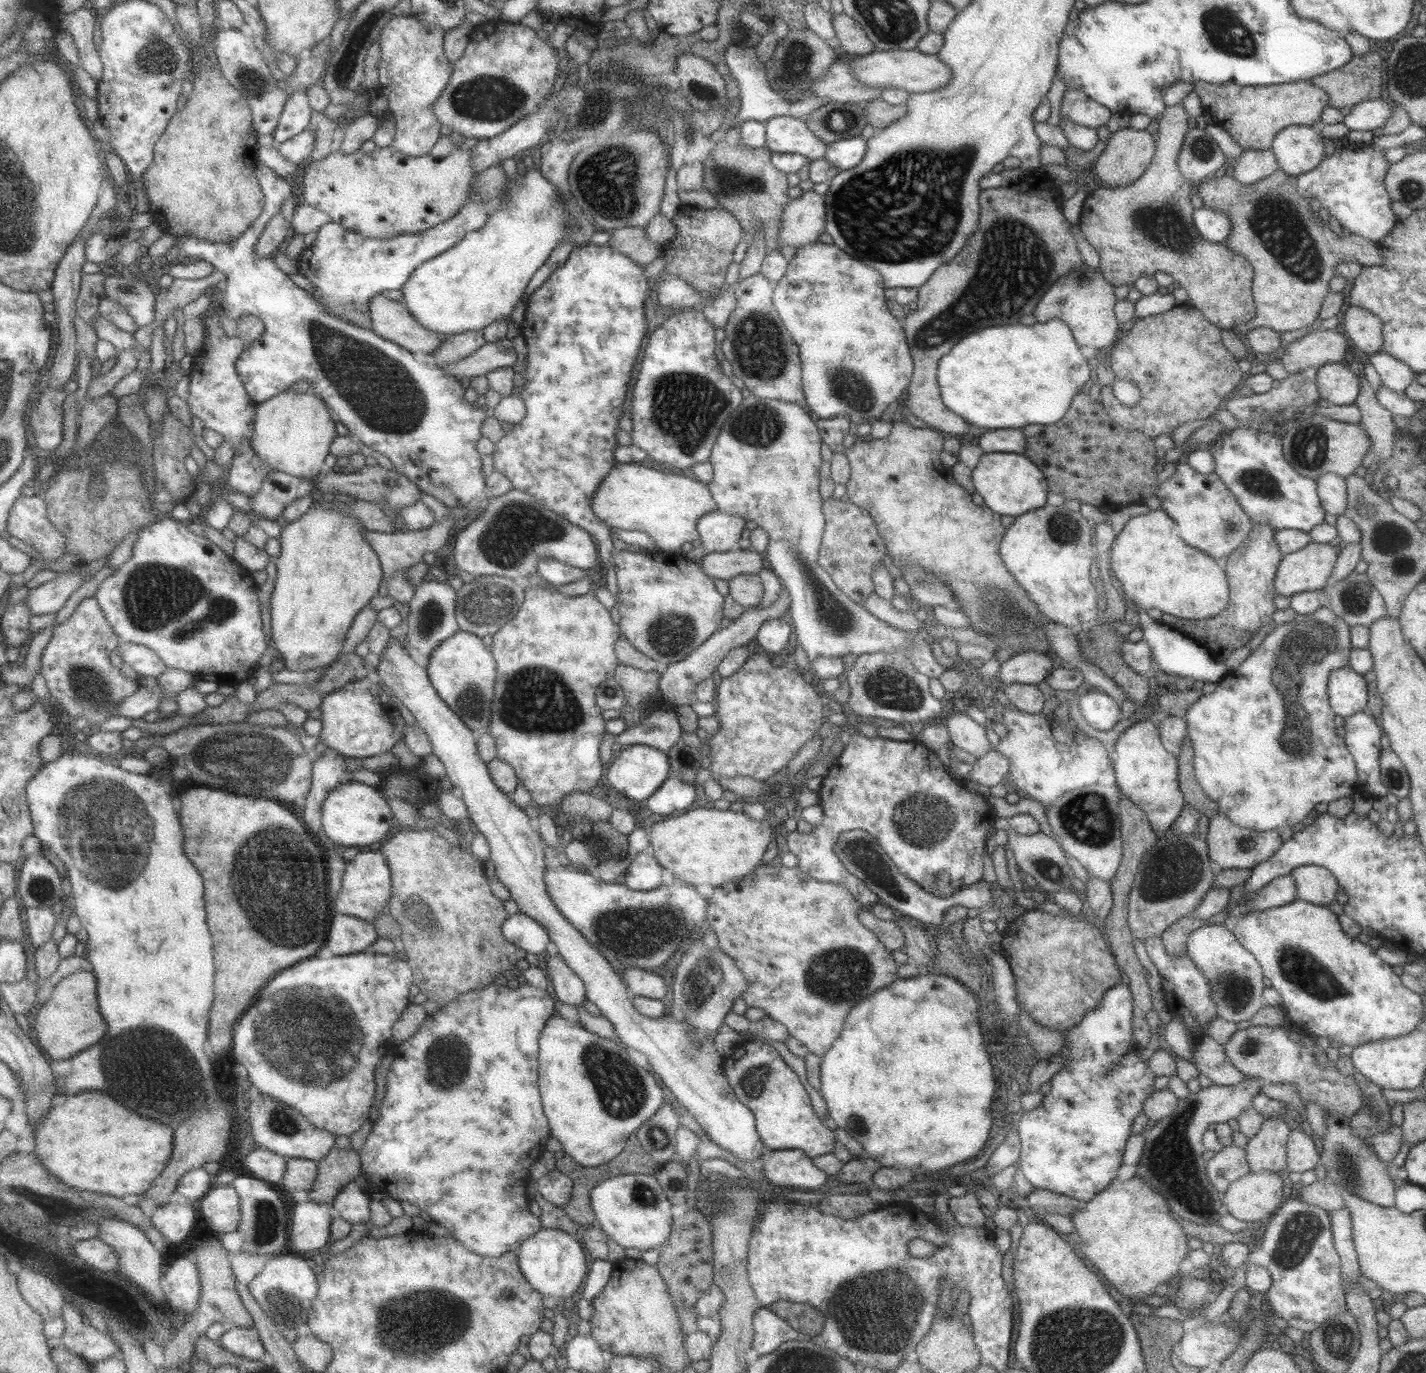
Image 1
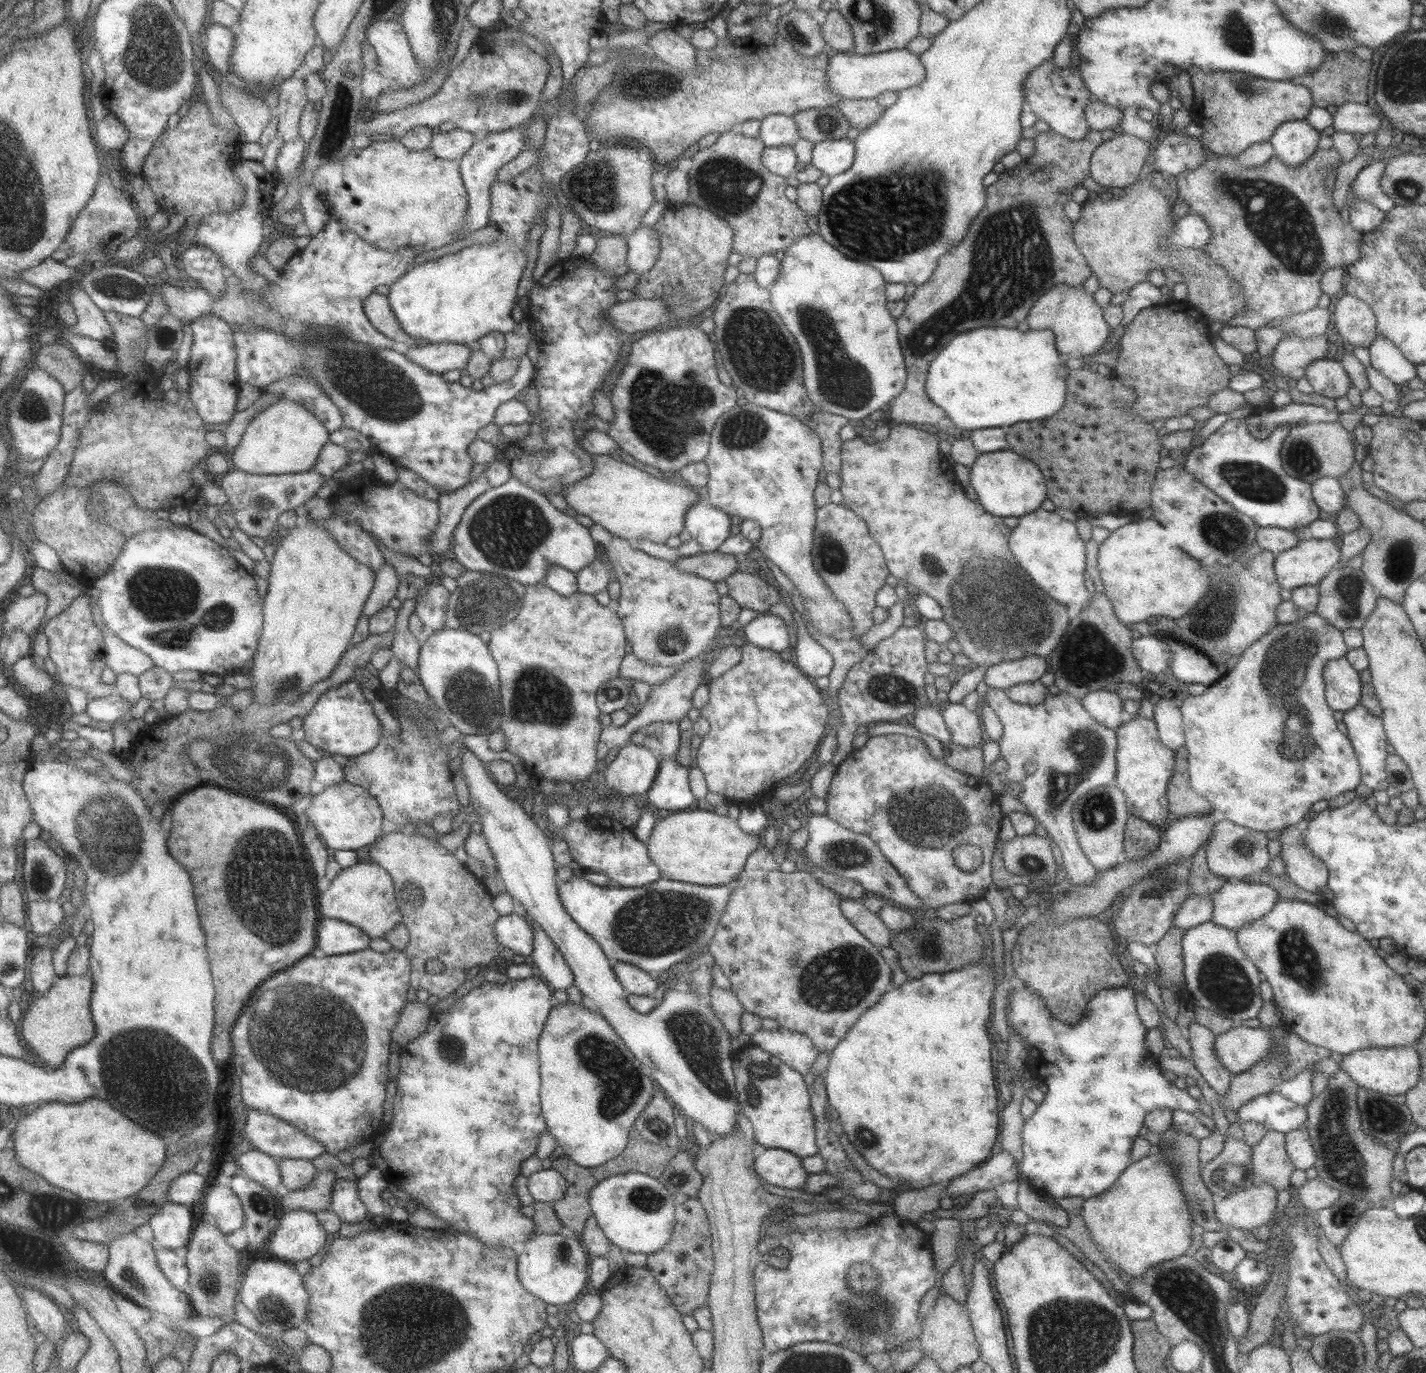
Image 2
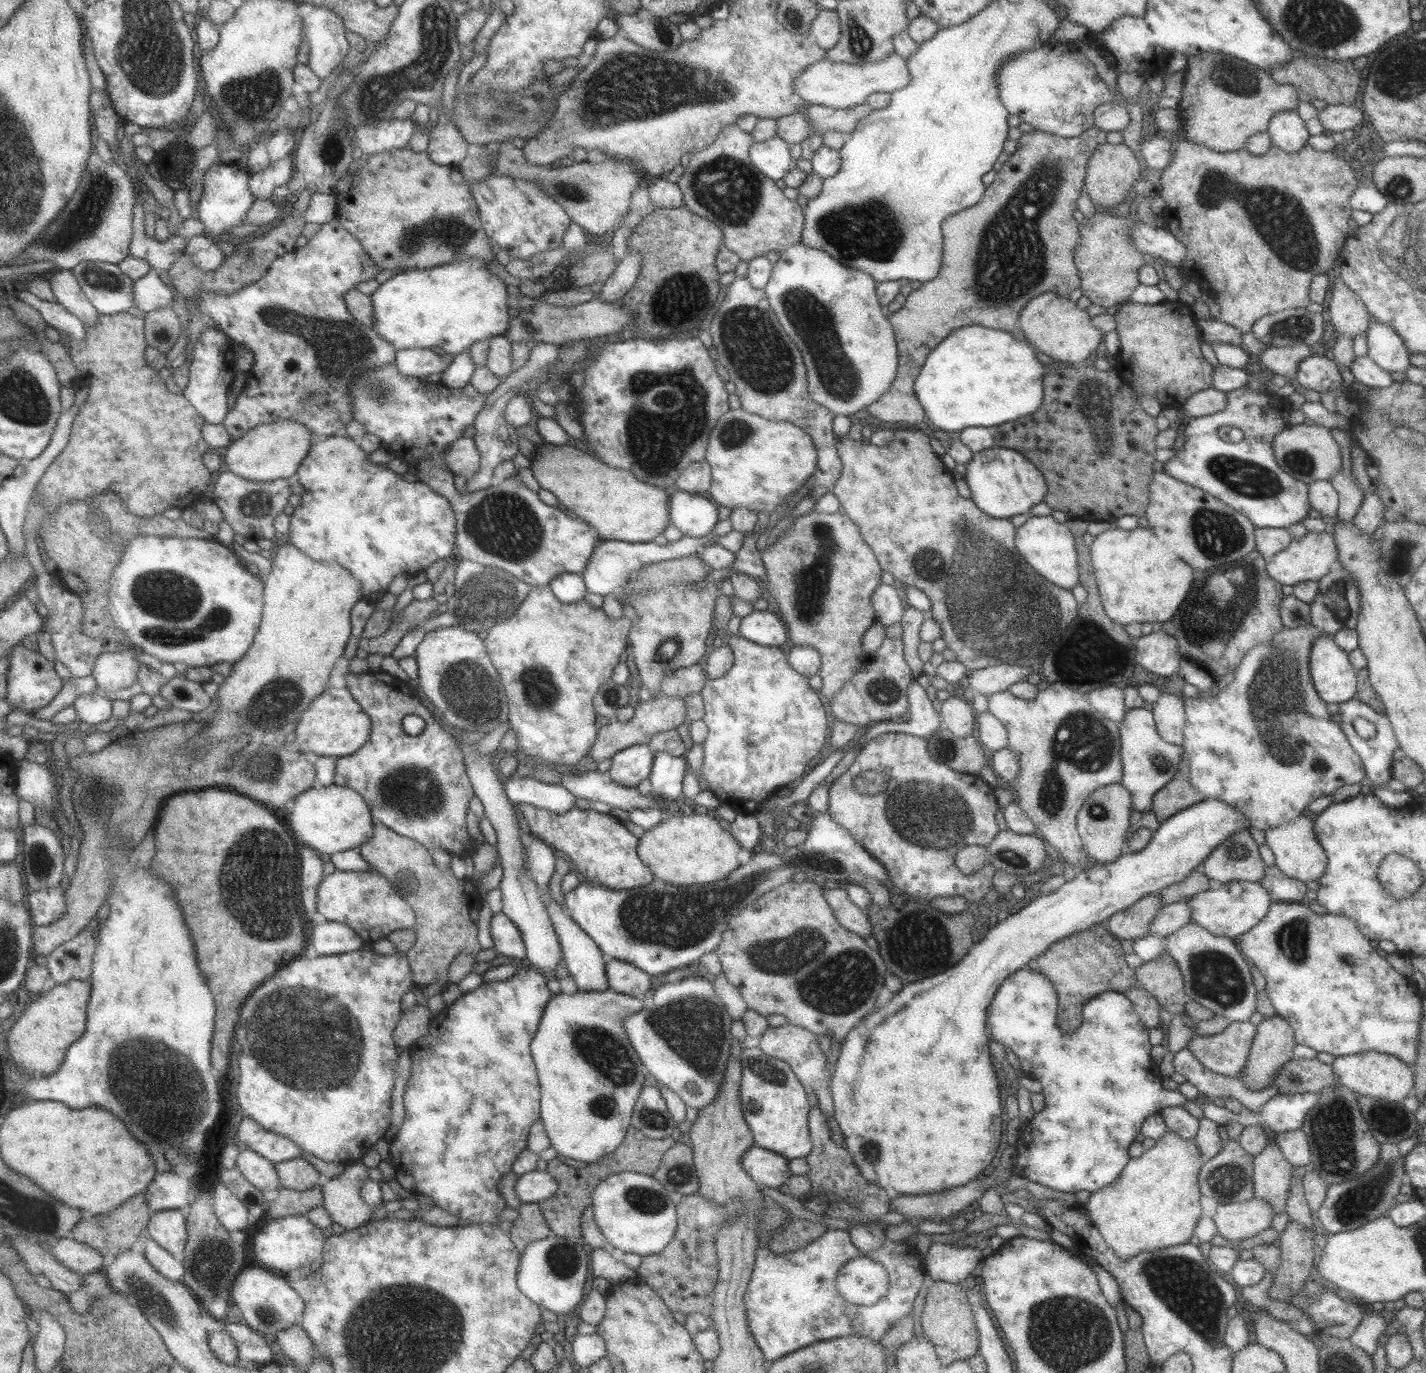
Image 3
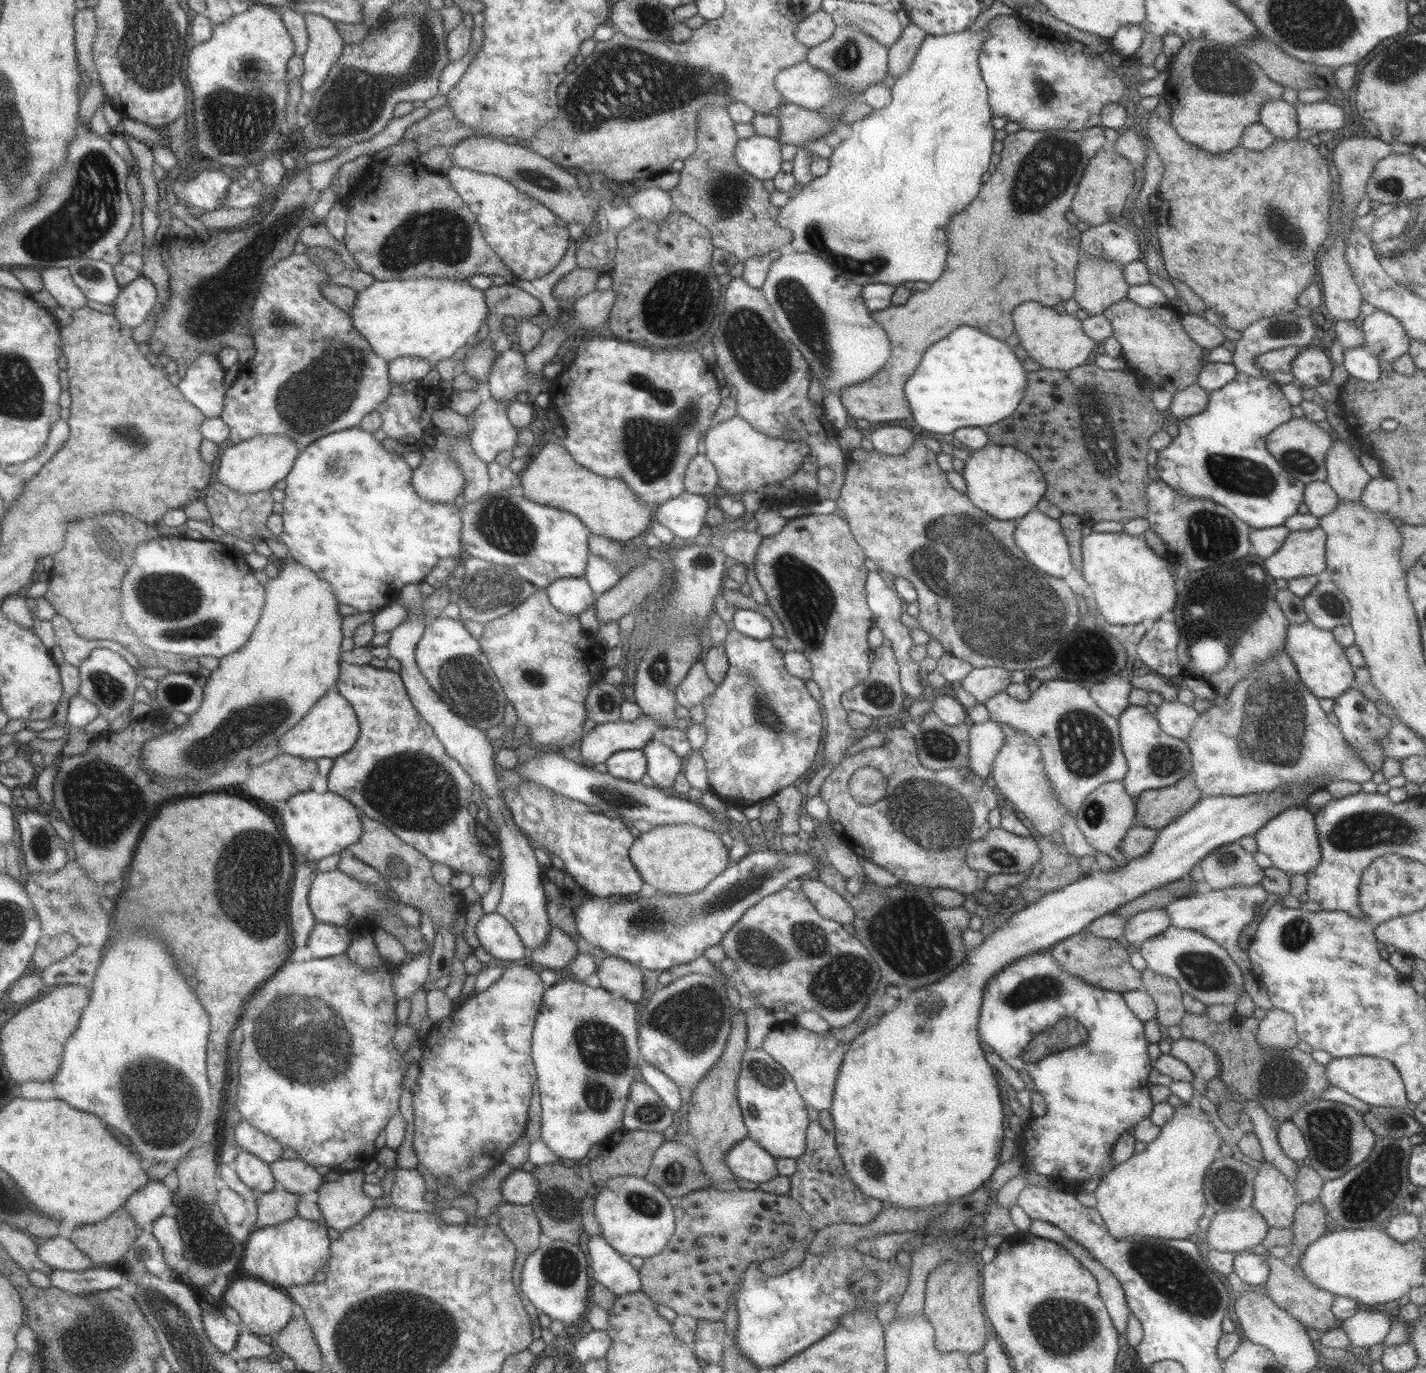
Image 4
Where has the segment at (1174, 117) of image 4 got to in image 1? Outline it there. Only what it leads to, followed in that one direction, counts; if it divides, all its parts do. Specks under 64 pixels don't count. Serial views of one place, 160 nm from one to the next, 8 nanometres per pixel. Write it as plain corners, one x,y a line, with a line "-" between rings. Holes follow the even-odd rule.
1203,80
1193,83
1204,110
1212,114
1215,124
1228,131
1243,150
1270,149
1274,137
1291,124
1318,126
1322,111
1329,106
1328,93
1309,80
1266,86
1242,86
1233,82
1214,84

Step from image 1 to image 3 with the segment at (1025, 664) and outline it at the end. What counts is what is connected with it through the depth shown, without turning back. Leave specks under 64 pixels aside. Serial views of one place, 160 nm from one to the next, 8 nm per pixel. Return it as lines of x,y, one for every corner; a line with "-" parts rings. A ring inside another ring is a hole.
1005,662
996,666
976,669
968,674
970,689
974,693
984,694
990,698
993,694
1009,691
1012,684
1026,681
1030,668
1009,665

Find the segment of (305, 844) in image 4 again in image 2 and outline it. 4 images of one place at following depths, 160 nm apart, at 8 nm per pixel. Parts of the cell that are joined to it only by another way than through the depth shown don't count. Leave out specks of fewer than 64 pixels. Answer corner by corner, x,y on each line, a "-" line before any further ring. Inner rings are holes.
352,782
328,787
322,794
314,795
306,812
309,821
314,822
322,838
334,850
368,850
385,836
385,812
379,798

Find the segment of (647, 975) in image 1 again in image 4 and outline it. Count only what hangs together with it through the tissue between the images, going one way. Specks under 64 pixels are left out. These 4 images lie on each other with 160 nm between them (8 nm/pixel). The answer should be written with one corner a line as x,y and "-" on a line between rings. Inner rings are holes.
604,956
600,965
597,966
596,975
600,979
600,987
630,1002
638,1002
644,994
642,969
620,957

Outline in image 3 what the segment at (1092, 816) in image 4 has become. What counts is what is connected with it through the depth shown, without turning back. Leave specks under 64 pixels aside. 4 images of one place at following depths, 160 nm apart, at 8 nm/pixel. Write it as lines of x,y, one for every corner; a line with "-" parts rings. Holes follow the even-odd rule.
1120,783
1098,787
1081,806
1077,814
1077,832
1081,837
1087,854
1094,858
1095,863
1114,862
1126,852
1130,814
1132,814
1132,797

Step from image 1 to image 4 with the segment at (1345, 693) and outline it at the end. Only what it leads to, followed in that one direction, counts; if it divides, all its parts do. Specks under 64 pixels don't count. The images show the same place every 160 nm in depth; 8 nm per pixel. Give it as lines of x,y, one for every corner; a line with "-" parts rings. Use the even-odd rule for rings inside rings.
1310,620
1301,622
1300,624
1289,622
1283,650
1285,650
1285,653
1296,667
1300,680
1318,699
1328,698
1336,700
1338,696
1344,694
1344,691
1354,688
1356,667
1350,664
1345,653
1345,648
1335,639
1332,631
1321,629

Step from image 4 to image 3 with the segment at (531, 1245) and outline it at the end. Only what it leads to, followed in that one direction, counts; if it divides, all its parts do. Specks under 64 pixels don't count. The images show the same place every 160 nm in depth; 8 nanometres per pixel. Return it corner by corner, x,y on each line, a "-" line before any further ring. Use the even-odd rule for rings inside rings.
522,1203
519,1210
520,1216
512,1222
511,1234
516,1251
523,1254
530,1243
547,1238
552,1235
552,1230
538,1203

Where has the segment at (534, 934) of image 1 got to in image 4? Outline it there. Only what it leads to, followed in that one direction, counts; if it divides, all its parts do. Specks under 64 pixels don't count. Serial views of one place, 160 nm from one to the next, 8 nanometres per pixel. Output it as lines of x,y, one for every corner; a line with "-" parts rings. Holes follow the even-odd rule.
486,911
477,923
475,932
484,950
492,955
494,960
499,958
505,962
526,962
528,948
520,938
519,931
504,915

